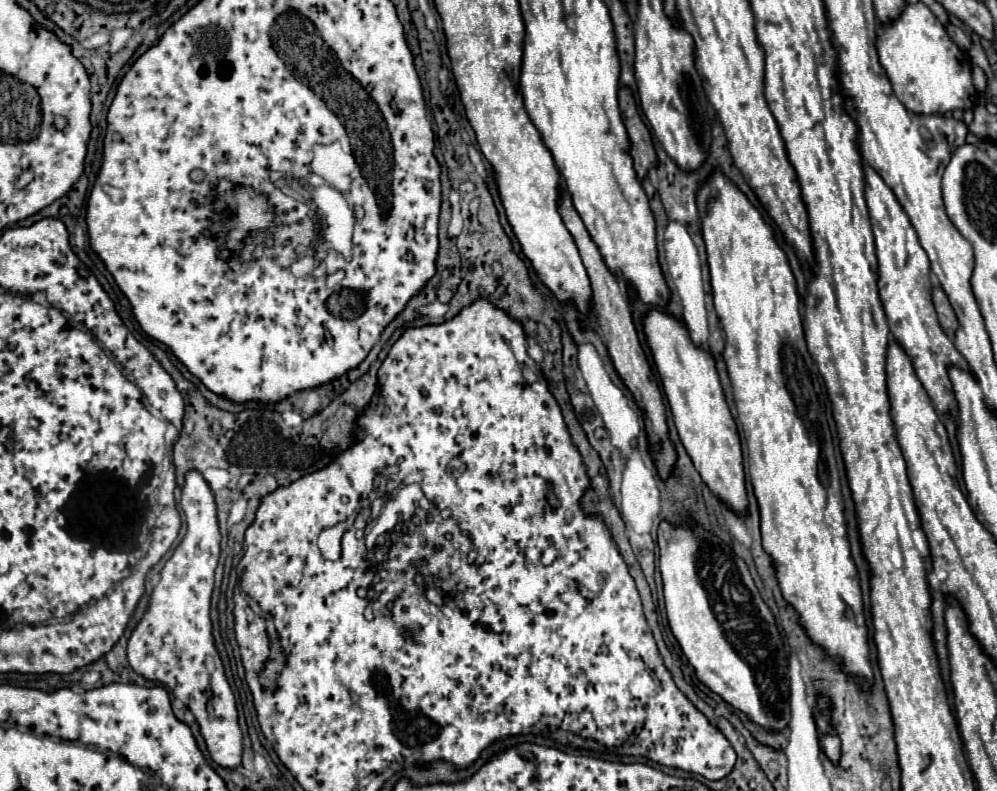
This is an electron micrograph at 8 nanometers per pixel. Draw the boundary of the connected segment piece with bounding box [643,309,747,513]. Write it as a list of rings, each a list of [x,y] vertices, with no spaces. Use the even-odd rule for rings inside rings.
[[[659,309],[647,311],[643,317],[643,331],[661,377],[679,439],[685,445],[695,469],[717,497],[725,497],[733,509],[743,513],[747,509],[747,491],[741,443],[737,425],[719,383],[713,355],[705,347],[695,345],[683,319],[671,313]]]

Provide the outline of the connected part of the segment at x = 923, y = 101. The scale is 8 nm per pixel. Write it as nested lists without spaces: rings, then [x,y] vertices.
[[[923,1],[917,5],[907,5],[893,23],[879,25],[877,49],[879,61],[893,85],[893,93],[909,111],[931,115],[955,109],[973,109],[977,105],[979,93],[971,81],[969,55],[951,41],[941,21]]]

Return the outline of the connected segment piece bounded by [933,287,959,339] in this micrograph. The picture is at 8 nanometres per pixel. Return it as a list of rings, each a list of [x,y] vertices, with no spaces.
[[[939,287],[933,289],[933,303],[935,303],[935,309],[937,309],[937,315],[939,315],[939,321],[941,321],[941,327],[943,327],[945,335],[949,339],[953,339],[955,331],[959,327],[959,321],[957,321],[955,311],[953,311],[953,307],[951,307],[943,289],[939,289]]]

